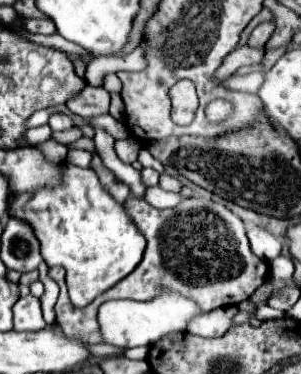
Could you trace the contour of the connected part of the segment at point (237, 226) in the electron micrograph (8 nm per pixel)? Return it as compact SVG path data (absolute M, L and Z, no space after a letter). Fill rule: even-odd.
M201 197L183 199L181 205L175 209L155 209L147 201L129 199L125 203L127 213L133 217L135 225L147 239L147 249L143 261L137 269L119 281L119 285L111 287L109 291L101 293L93 303L87 307L73 307L67 295L65 277L61 267L51 267L49 277L61 287L59 301L55 305L55 315L61 331L65 335L83 335L87 343L97 345L103 343L101 329L97 323L97 309L101 303L109 299L151 299L155 295L155 283L167 283L177 287L179 281L189 279L189 291L195 291L195 299L205 311L225 307L225 305L239 305L251 297L251 293L265 283L269 275L269 267L261 261L249 247L243 221L233 215L221 203L213 203ZM175 243L175 245L173 245ZM173 249L175 249L175 263L173 263Z

